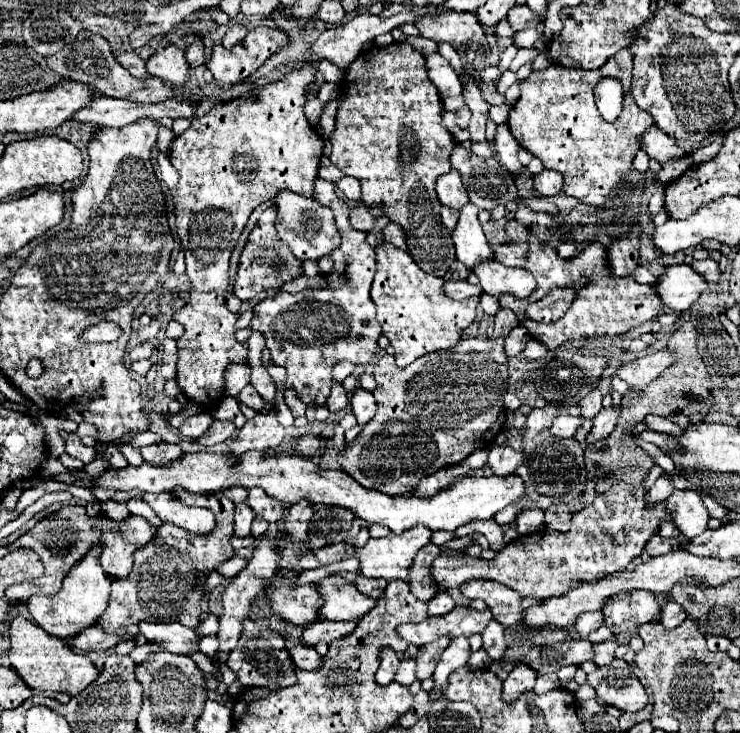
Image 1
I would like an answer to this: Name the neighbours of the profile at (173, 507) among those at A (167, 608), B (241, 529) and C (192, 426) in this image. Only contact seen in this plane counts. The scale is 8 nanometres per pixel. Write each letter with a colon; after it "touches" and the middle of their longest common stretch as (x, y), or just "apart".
A: touches (194, 506)
B: apart
C: apart

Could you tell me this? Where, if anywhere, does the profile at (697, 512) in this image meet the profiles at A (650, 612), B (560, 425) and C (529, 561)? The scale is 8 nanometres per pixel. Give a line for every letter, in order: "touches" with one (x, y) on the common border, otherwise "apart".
A: apart
B: apart
C: touches (666, 511)

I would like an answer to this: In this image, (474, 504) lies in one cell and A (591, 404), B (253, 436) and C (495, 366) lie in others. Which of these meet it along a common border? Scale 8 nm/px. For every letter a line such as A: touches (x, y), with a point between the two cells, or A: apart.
A: apart
B: touches (250, 450)
C: touches (372, 488)

